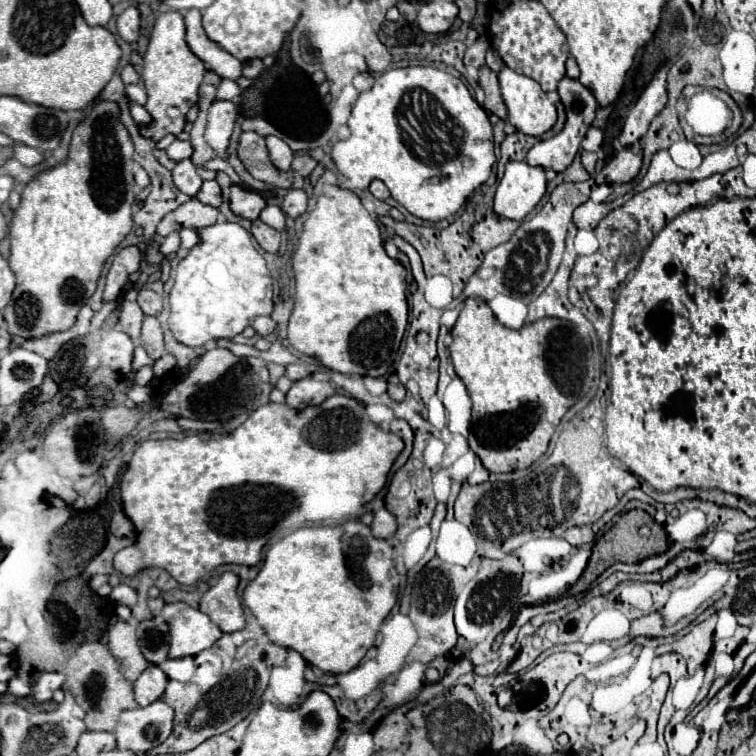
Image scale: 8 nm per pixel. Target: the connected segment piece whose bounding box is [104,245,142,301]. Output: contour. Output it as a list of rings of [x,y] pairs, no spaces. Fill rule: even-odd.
[[[128,245],[116,255],[116,259],[112,261],[112,267],[108,271],[108,277],[106,277],[104,301],[120,299],[124,283],[128,281],[128,277],[132,273],[136,273],[140,269],[140,261],[142,261],[142,253],[136,245]]]

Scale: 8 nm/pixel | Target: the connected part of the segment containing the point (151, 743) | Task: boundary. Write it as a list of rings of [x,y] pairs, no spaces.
[[[158,699],[158,701],[150,703],[150,705],[144,705],[144,707],[140,707],[140,705],[138,705],[138,709],[124,711],[124,713],[118,717],[118,721],[116,721],[114,731],[108,731],[108,733],[112,733],[112,735],[116,737],[116,747],[118,741],[118,749],[130,749],[130,751],[134,751],[134,753],[148,753],[150,749],[158,747],[164,739],[168,739],[168,735],[172,733],[172,717],[174,717],[172,707],[170,707],[170,705],[166,705],[162,699]]]

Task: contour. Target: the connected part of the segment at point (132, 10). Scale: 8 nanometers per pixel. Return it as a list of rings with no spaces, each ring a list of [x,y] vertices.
[[[128,7],[120,17],[118,17],[118,35],[128,41],[134,43],[138,39],[140,33],[140,13],[136,7]]]

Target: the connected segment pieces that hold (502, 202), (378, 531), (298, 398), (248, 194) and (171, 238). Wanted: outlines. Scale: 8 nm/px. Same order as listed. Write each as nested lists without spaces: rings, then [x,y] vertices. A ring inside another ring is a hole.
[[[524,161],[506,165],[494,197],[494,213],[512,221],[522,221],[544,197],[546,173],[540,167],[528,167]]]
[[[380,509],[374,515],[374,521],[372,521],[370,529],[372,529],[372,535],[374,537],[378,537],[378,539],[390,539],[396,533],[396,519],[386,509]]]
[[[306,377],[290,387],[290,391],[286,393],[286,403],[294,409],[302,409],[306,405],[320,405],[332,393],[334,389],[330,385],[316,381],[314,377]]]
[[[236,185],[230,189],[230,209],[236,215],[250,219],[250,221],[256,221],[264,207],[266,207],[266,201],[258,193],[236,187]]]
[[[172,233],[172,235],[168,235],[166,239],[162,239],[160,251],[162,251],[166,257],[168,257],[168,255],[174,255],[178,249],[180,249],[180,235],[178,235],[178,233]]]

